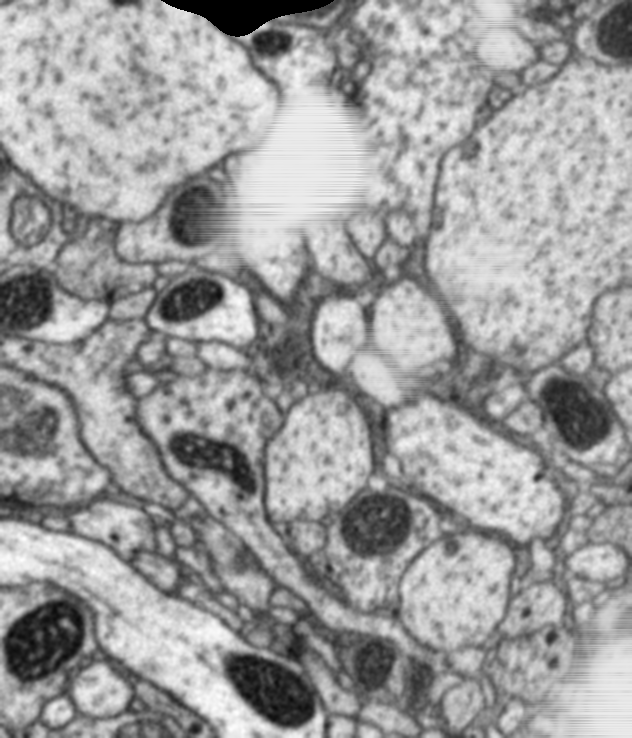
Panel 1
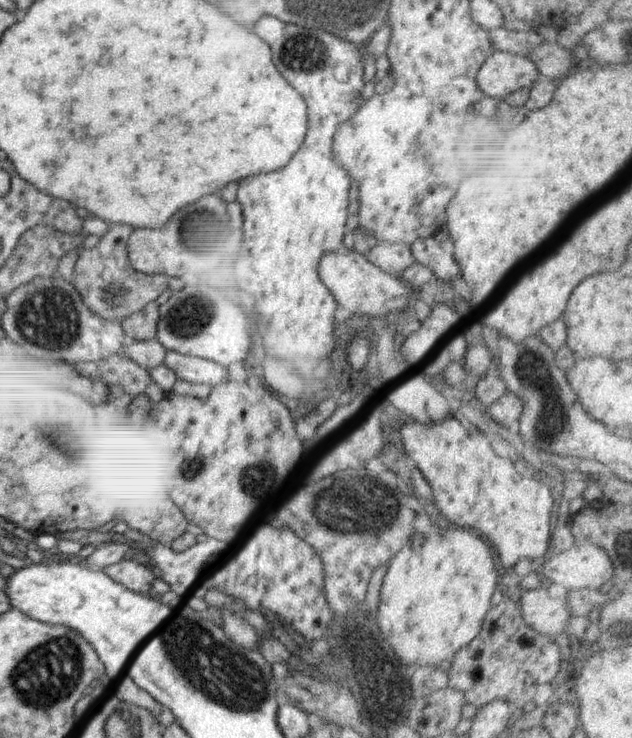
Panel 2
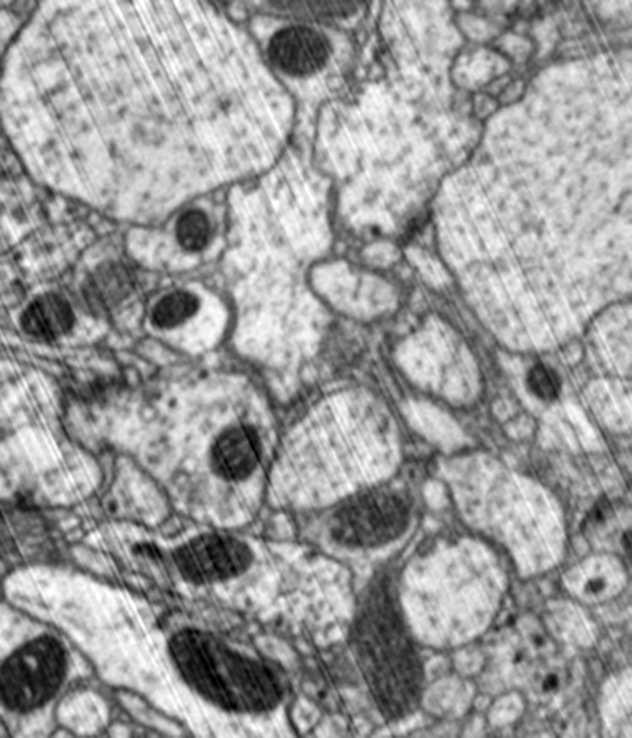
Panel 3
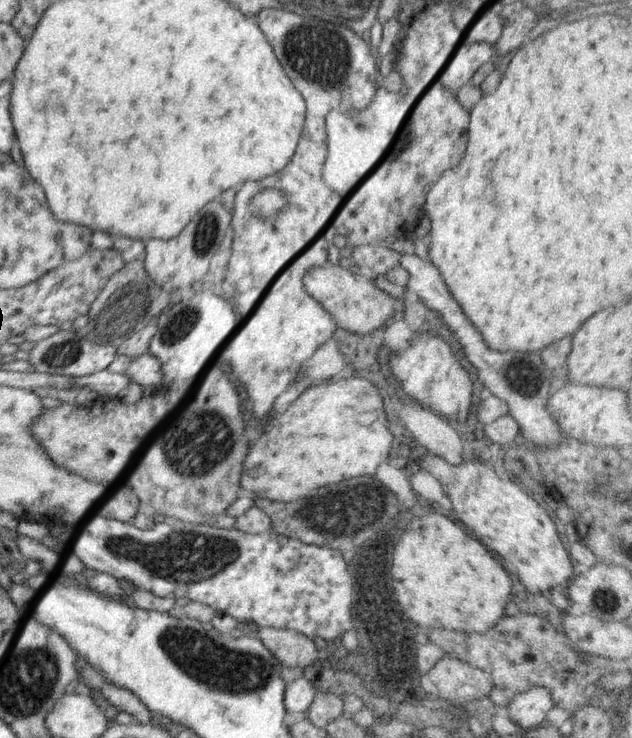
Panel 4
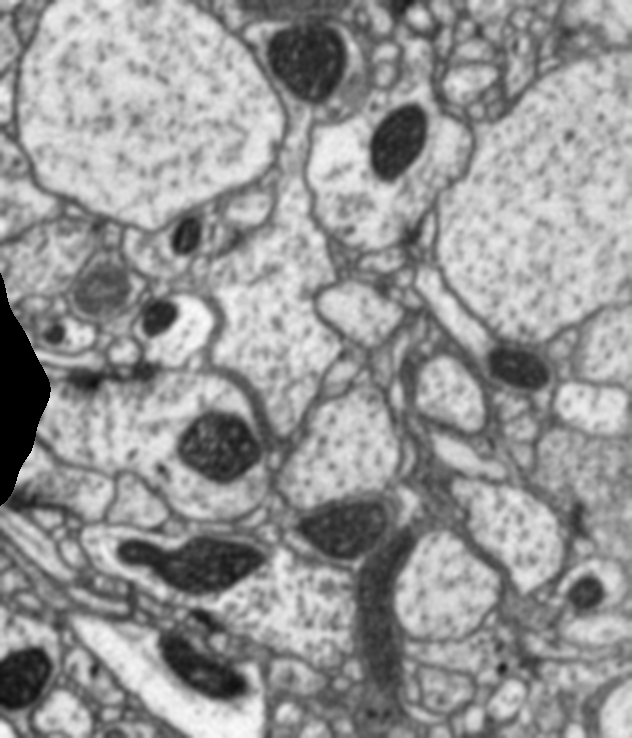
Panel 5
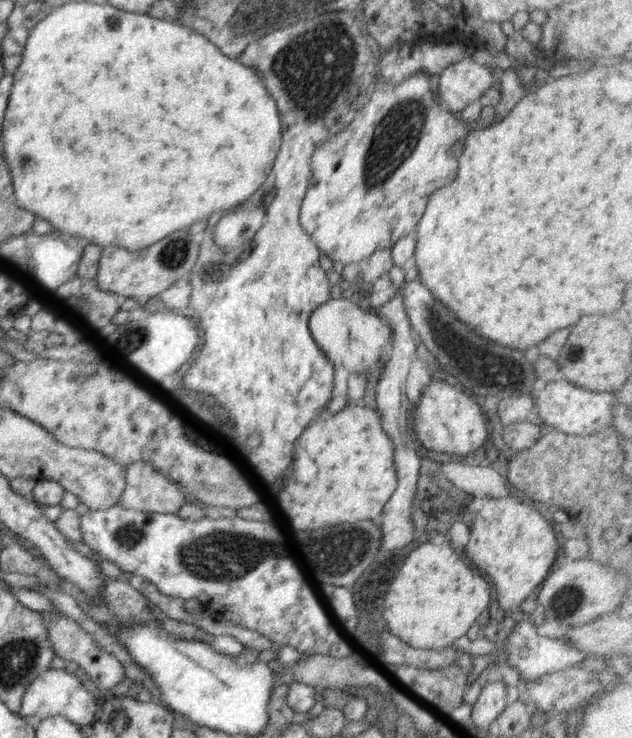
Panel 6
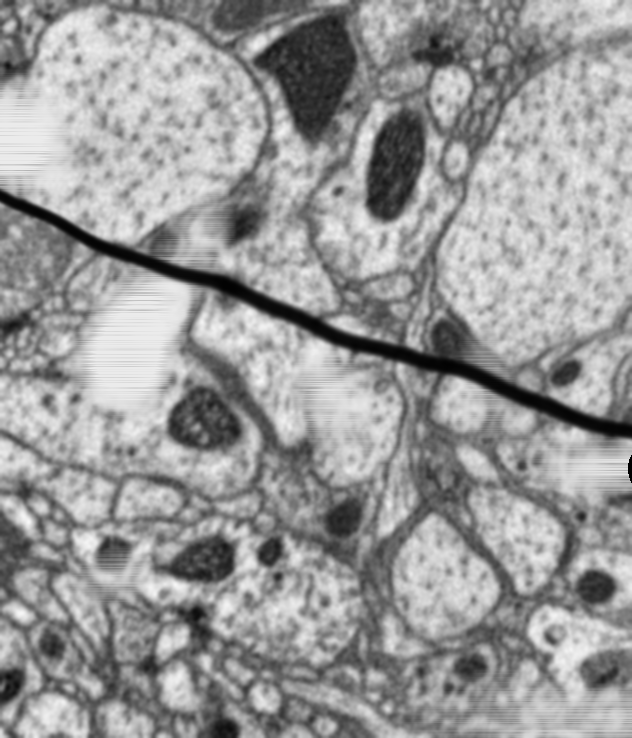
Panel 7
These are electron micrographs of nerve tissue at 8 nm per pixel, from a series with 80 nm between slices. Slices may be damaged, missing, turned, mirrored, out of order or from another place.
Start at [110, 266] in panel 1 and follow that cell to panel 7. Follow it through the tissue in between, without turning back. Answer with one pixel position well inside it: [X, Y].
[95, 287]

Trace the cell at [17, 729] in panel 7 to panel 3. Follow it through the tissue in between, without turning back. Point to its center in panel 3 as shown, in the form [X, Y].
[86, 713]

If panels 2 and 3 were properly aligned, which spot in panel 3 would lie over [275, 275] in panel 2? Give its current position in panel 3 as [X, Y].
[265, 270]

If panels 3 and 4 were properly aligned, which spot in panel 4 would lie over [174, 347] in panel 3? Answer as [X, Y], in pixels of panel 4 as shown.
[182, 362]

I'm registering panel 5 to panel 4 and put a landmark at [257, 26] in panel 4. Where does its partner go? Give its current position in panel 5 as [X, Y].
[245, 36]

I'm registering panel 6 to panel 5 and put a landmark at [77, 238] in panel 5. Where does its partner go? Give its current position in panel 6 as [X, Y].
[52, 259]

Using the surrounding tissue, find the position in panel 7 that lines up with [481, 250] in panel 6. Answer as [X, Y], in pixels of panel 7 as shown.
[497, 271]

